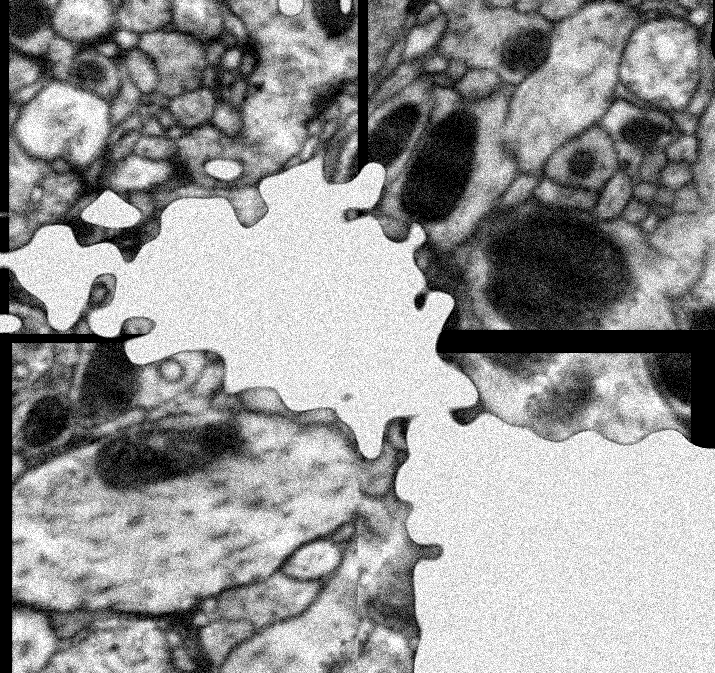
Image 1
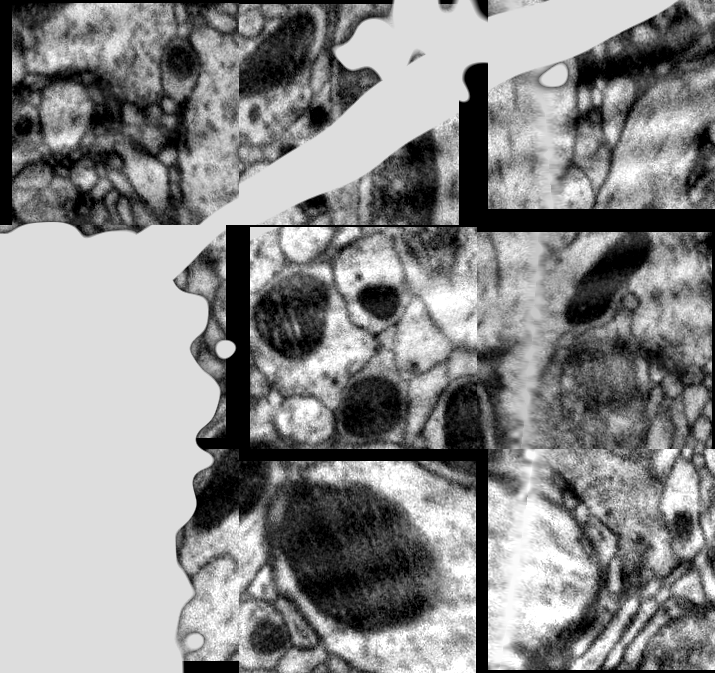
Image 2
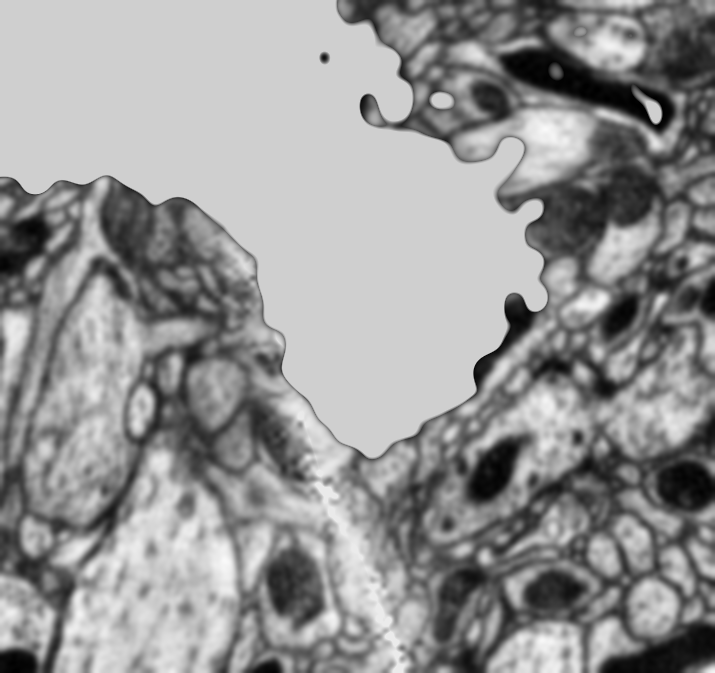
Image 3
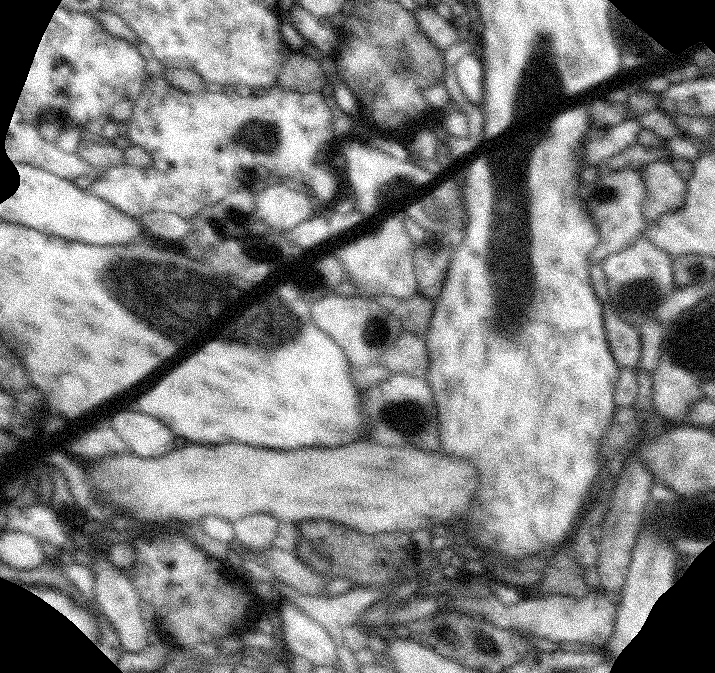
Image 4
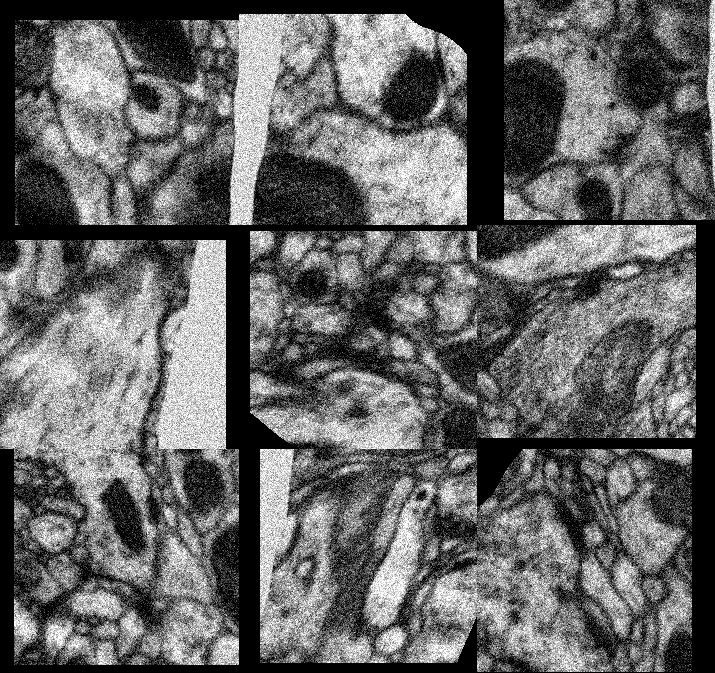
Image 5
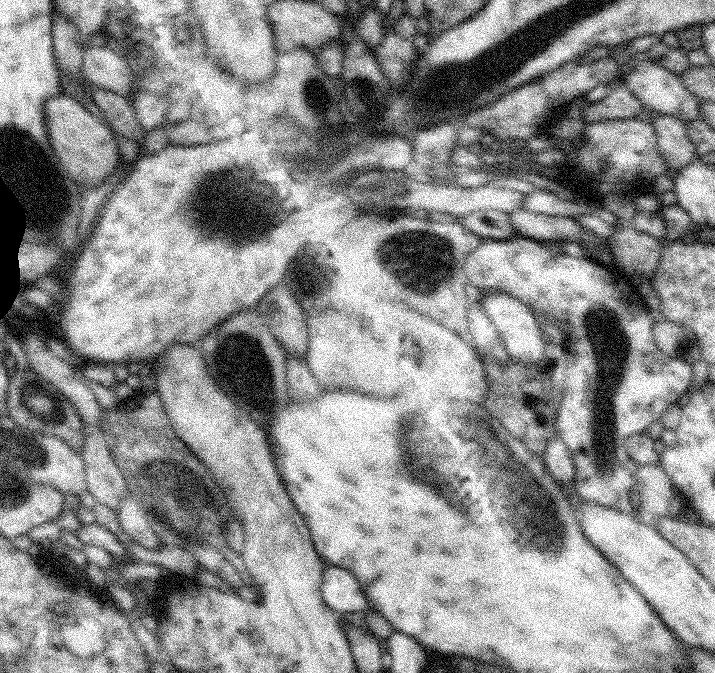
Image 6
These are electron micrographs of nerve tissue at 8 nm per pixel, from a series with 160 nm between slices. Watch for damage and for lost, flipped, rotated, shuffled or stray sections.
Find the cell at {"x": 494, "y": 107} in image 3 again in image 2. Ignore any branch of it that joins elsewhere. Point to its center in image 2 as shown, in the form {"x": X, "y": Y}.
{"x": 262, "y": 639}

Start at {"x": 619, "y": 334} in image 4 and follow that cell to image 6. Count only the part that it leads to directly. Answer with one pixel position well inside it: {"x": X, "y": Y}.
{"x": 188, "y": 133}

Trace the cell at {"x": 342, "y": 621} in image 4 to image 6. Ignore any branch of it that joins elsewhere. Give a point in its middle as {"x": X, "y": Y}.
{"x": 131, "y": 520}

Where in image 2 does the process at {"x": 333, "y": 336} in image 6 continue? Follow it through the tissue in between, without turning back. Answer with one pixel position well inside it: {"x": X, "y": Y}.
{"x": 422, "y": 347}

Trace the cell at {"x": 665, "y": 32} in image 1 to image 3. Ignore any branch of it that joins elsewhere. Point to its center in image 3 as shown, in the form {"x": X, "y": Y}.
{"x": 608, "y": 42}

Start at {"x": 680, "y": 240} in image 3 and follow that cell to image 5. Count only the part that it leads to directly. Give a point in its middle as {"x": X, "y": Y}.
{"x": 620, "y": 480}

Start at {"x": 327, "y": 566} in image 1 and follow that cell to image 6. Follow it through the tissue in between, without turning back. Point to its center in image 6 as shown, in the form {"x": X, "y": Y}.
{"x": 340, "y": 592}

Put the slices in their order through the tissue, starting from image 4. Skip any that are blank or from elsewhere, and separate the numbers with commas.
4, 6, 2, 1, 5, 3

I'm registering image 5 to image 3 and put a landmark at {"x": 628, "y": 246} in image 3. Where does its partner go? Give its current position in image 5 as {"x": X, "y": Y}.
{"x": 651, "y": 549}

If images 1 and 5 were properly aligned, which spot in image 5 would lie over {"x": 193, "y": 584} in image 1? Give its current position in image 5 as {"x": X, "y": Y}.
{"x": 122, "y": 439}

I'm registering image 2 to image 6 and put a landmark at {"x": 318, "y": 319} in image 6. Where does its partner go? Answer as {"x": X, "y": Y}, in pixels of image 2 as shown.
{"x": 382, "y": 386}

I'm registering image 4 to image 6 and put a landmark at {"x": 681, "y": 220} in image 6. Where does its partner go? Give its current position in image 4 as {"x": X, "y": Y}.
{"x": 300, "y": 31}

